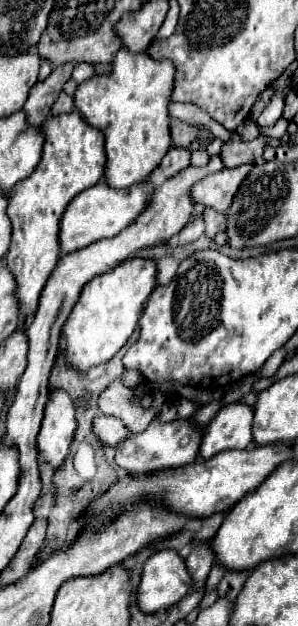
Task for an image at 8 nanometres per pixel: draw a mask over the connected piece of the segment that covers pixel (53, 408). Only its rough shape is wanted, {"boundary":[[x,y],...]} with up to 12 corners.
{"boundary":[[51,391],[37,437],[39,459],[59,469],[75,435],[75,407]]}

